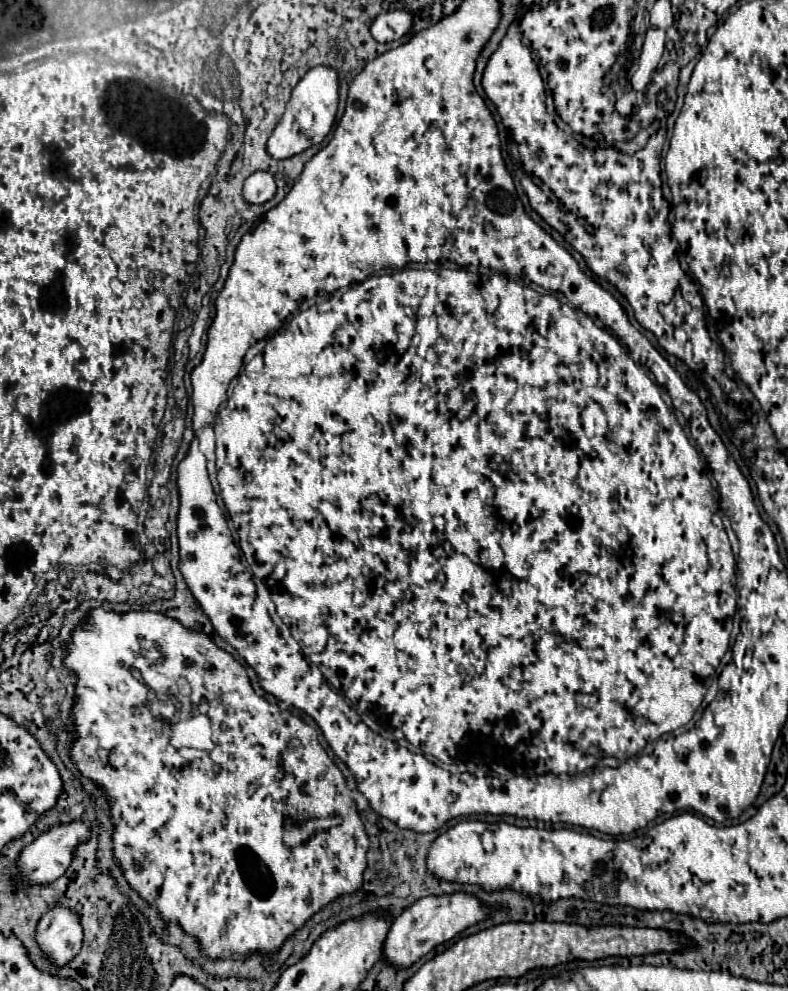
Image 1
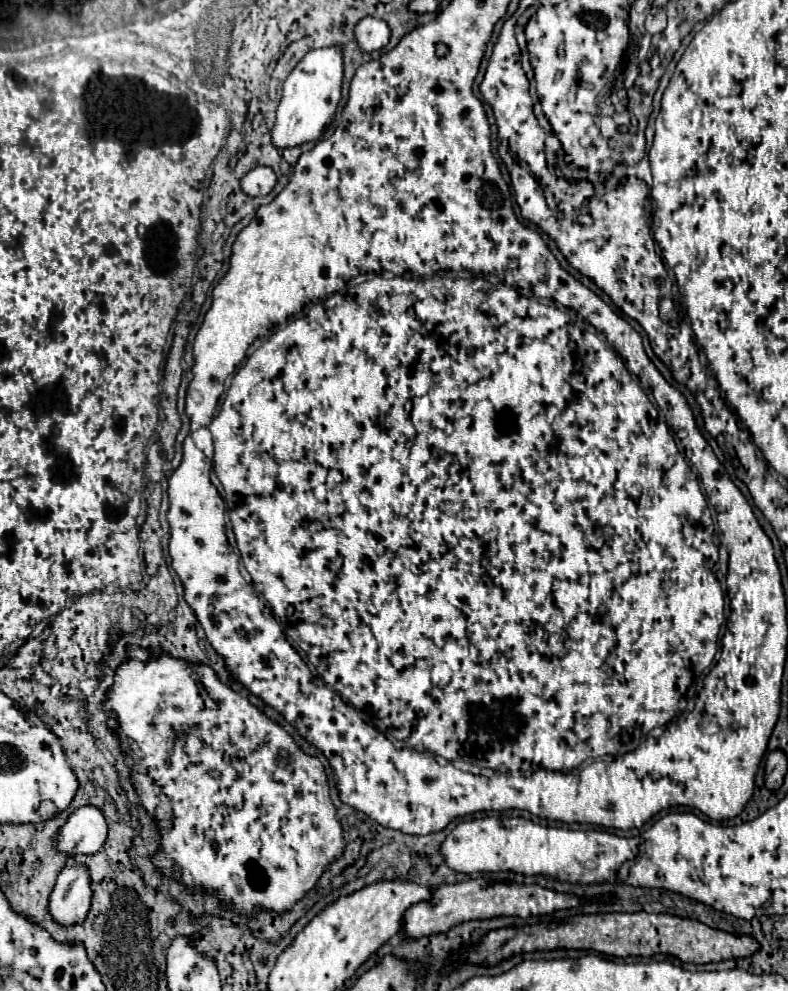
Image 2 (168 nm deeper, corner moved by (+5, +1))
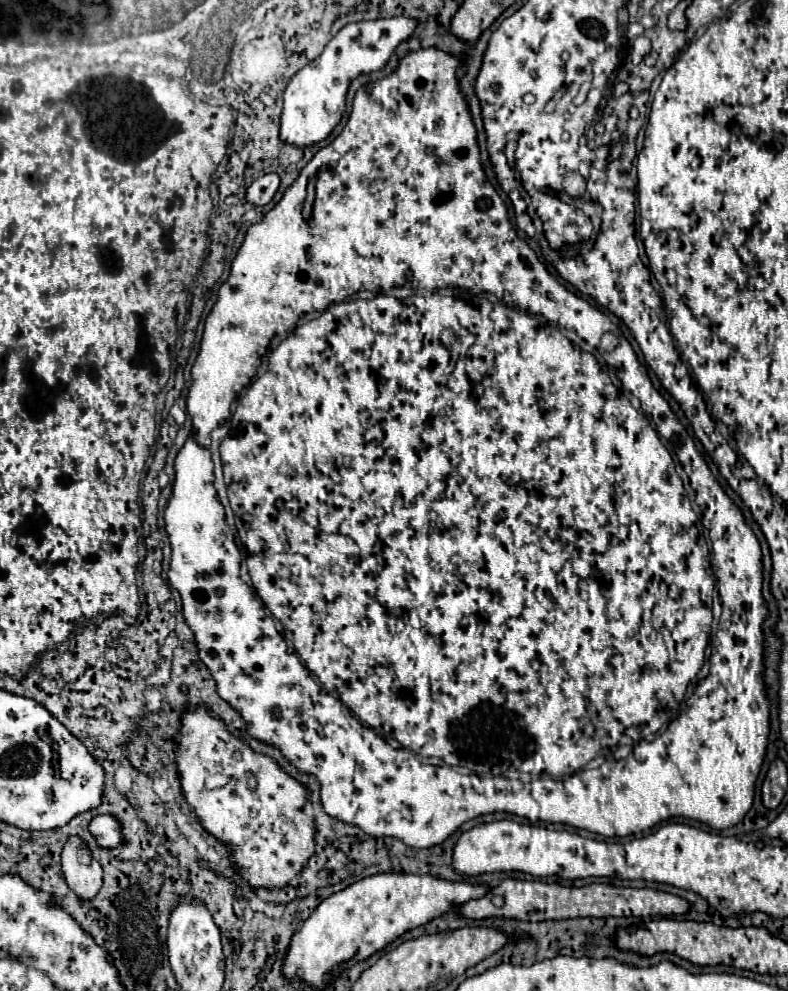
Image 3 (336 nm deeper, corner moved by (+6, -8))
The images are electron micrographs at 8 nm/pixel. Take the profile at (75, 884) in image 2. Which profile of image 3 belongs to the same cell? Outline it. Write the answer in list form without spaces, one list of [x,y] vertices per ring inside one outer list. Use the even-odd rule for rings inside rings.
[[[71,837],[65,843],[61,867],[69,889],[79,899],[93,899],[93,895],[101,889],[101,865],[89,855],[79,837]]]

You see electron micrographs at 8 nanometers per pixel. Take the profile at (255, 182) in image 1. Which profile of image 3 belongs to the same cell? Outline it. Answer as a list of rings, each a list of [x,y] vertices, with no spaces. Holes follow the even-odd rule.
[[[265,173],[257,177],[247,189],[247,201],[253,205],[267,205],[279,189],[277,173]]]

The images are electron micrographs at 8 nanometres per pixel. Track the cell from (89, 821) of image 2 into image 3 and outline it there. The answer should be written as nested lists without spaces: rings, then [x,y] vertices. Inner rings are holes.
[[[111,815],[93,817],[89,823],[89,831],[97,839],[99,847],[111,849],[121,843],[121,827],[119,827],[117,819],[113,819]]]

